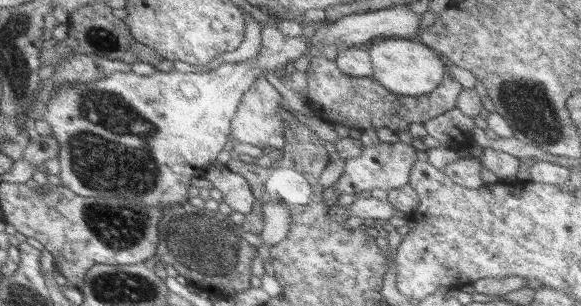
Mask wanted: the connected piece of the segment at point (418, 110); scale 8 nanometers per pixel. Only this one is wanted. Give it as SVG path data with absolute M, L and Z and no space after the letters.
M323 56L312 57L307 71L308 96L307 108L314 111L320 119L330 124L342 125L349 129L364 132L368 129L389 128L397 133L408 131L411 124L425 126L432 118L456 109L457 99L463 89L456 82L446 64L443 81L429 94L420 97L404 97L388 92L375 78L352 77L344 74L334 60Z

